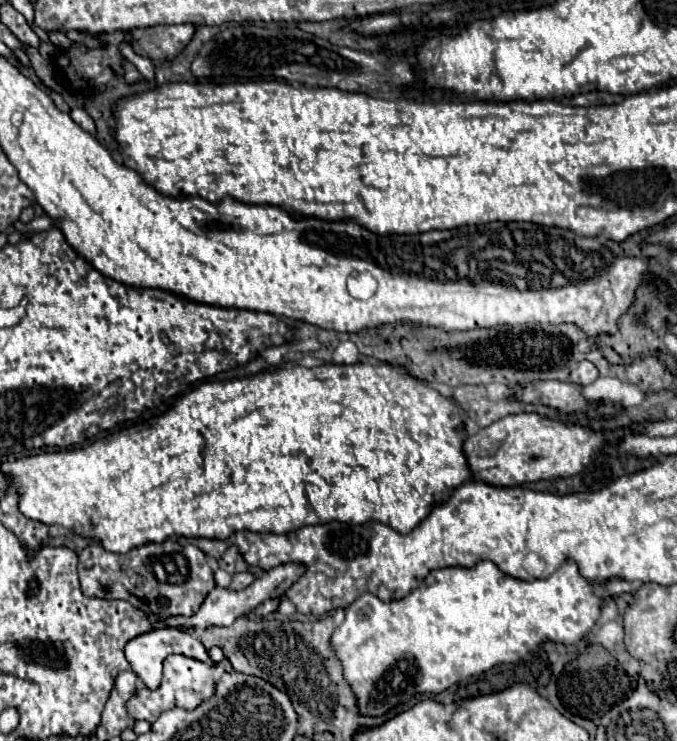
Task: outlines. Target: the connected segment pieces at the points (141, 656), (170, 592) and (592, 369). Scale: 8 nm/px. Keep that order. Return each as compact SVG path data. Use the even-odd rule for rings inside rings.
M154 628L154 630L148 630L144 634L138 634L136 638L132 638L126 646L124 646L124 654L128 658L128 664L130 668L136 672L136 676L148 686L148 688L158 688L160 686L160 680L162 680L162 662L166 656L170 654L182 654L182 656L192 656L200 662L208 662L210 656L204 648L204 644L188 634L188 632L182 632L182 630L176 630L176 628Z
M170 538L160 544L148 542L130 550L128 554L106 552L100 542L92 542L80 552L78 576L84 596L120 598L158 616L196 614L208 592L216 586L206 554L192 544L182 546Z
M588 360L580 362L580 364L570 372L570 382L580 384L580 386L592 384L596 378L598 378L598 368L596 368L592 362L588 362Z

